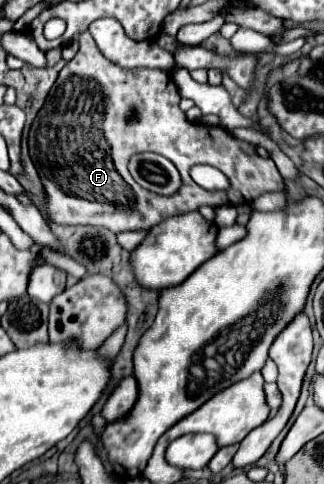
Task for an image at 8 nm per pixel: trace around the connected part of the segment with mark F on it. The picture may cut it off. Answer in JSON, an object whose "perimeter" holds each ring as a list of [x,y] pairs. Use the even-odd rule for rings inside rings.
{"perimeter":[[[83,32],[79,38],[79,52],[67,66],[61,70],[55,86],[45,100],[45,106],[37,114],[29,133],[29,148],[35,164],[39,166],[41,180],[47,188],[49,202],[47,210],[55,222],[61,224],[89,224],[89,226],[105,226],[111,232],[127,232],[127,230],[151,230],[161,224],[165,218],[179,216],[183,212],[197,212],[201,206],[241,206],[251,204],[265,192],[283,190],[285,182],[271,158],[261,158],[257,154],[257,146],[245,140],[231,136],[221,126],[209,126],[191,122],[185,112],[179,108],[179,90],[171,76],[161,70],[145,70],[145,72],[125,72],[117,68],[111,60],[107,60],[97,48],[95,40],[89,32]],[[129,112],[135,112],[135,122],[127,122]],[[139,152],[157,152],[167,156],[181,172],[183,186],[173,196],[153,196],[153,192],[141,188],[133,176],[129,174],[129,160]],[[195,164],[211,164],[225,172],[231,182],[231,188],[225,194],[201,194],[201,186],[195,184],[189,170]]]}

